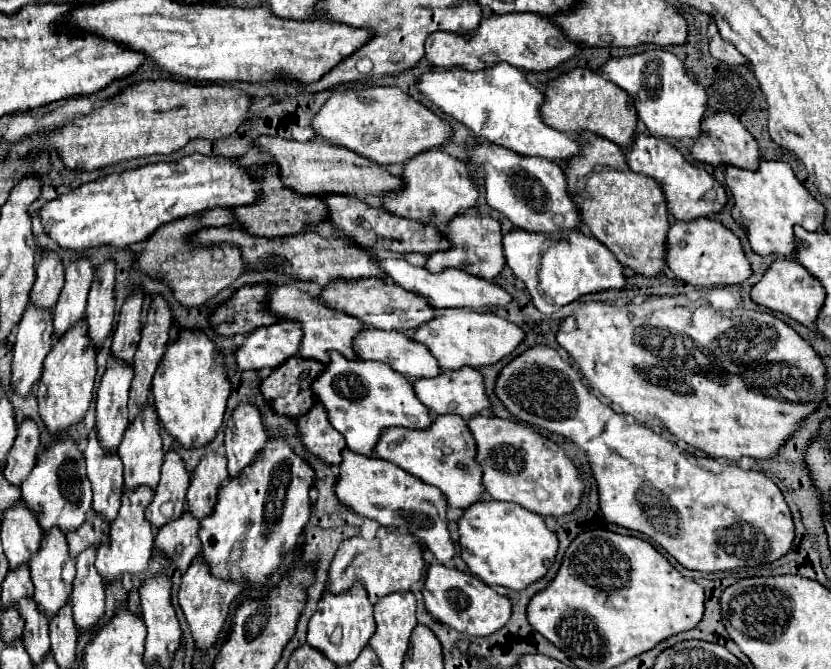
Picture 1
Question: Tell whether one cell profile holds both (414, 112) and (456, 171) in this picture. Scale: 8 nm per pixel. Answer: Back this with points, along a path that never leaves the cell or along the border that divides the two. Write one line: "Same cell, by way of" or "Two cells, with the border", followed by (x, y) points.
Two cells, with the border (404, 165), (411, 161), (412, 158), (418, 156), (418, 154), (423, 154), (424, 152), (427, 152), (431, 149), (441, 149)

